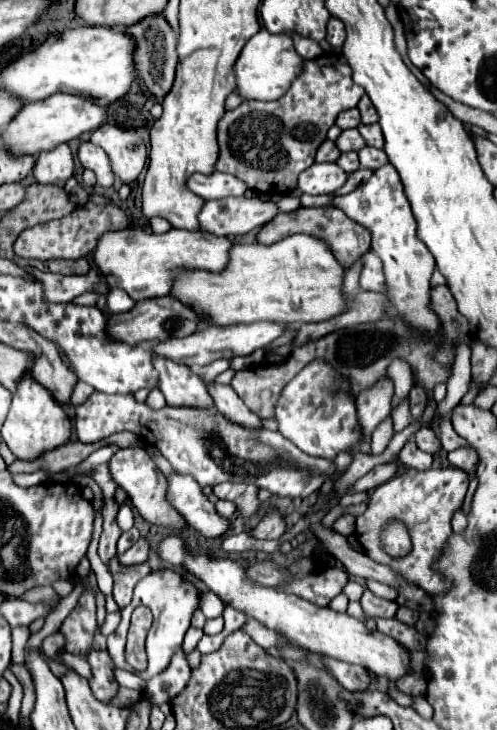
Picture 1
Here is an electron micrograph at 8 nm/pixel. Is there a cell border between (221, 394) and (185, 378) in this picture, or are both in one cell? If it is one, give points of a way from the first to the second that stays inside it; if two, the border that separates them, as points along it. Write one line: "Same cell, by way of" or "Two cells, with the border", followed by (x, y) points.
Two cells, with the border (204, 380), (204, 386), (207, 387), (208, 394), (210, 395), (210, 398), (212, 399), (214, 406)

